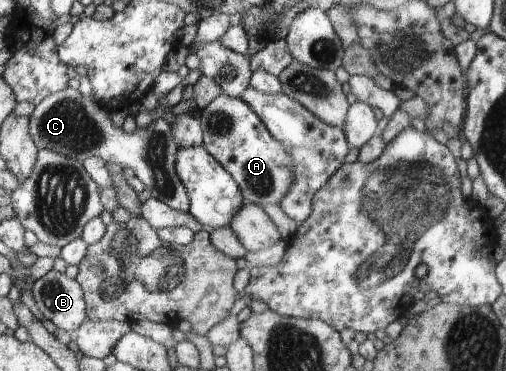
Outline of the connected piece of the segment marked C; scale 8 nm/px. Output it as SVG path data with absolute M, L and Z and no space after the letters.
M65 87L47 95L35 105L30 115L30 133L39 149L49 149L63 156L83 162L99 157L106 163L113 163L131 169L134 175L152 191L153 199L160 200L179 212L187 212L189 197L179 180L175 163L178 144L173 138L170 117L157 118L144 127L137 127L127 133L111 118L110 111L97 101L85 97L79 90Z

